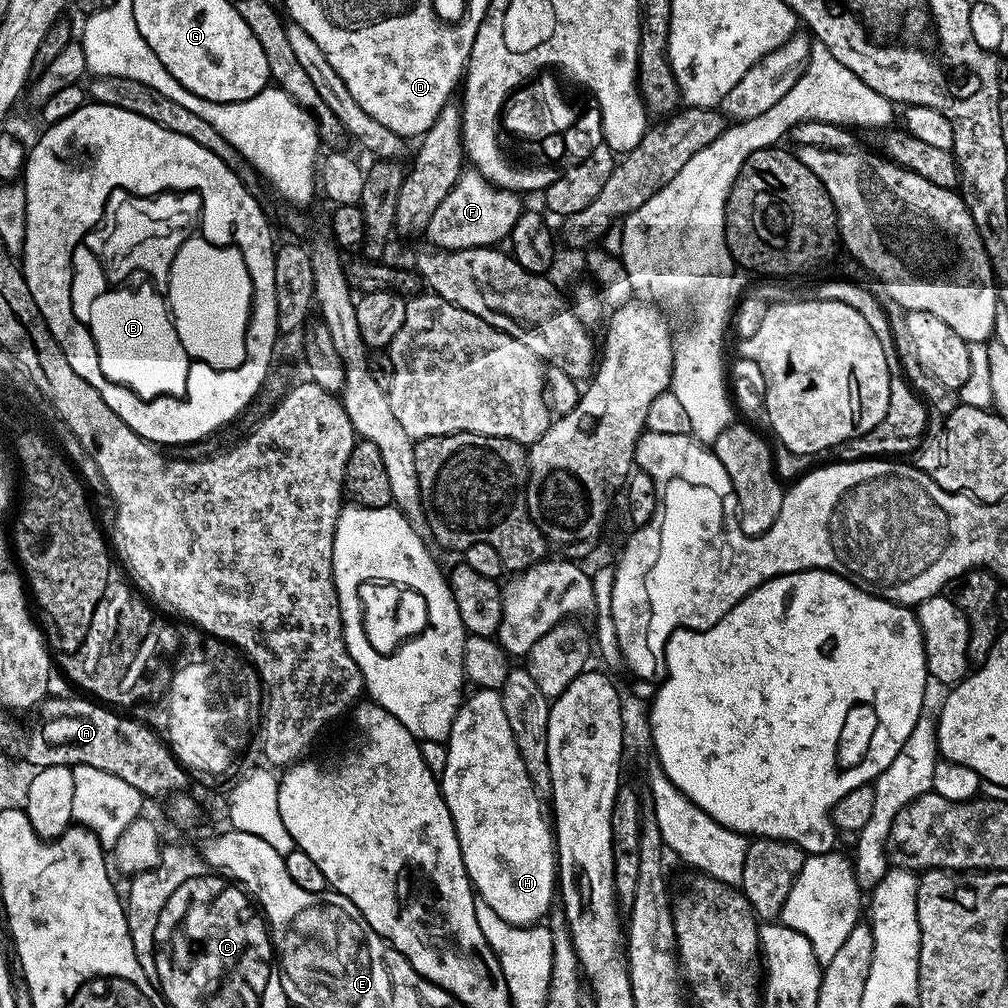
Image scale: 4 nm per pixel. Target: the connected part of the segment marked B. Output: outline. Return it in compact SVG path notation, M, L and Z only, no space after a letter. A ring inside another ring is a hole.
M120 286L99 298L92 308L93 347L101 353L104 375L132 384L142 394L152 394L148 382L150 364L138 364L138 358L170 358L170 393L183 397L190 386L188 354L178 338L167 301L152 290L124 290Z

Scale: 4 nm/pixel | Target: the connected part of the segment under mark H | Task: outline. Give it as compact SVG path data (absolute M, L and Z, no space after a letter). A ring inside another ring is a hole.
M482 688L473 693L461 703L448 735L448 757L445 772L439 777L440 791L444 793L444 801L452 815L462 850L462 862L475 895L486 902L498 918L511 924L531 926L549 915L558 892L554 832L545 805L544 808L540 805L541 793L530 782L526 766L522 766L522 754L518 754L510 722L506 722L500 692Z

